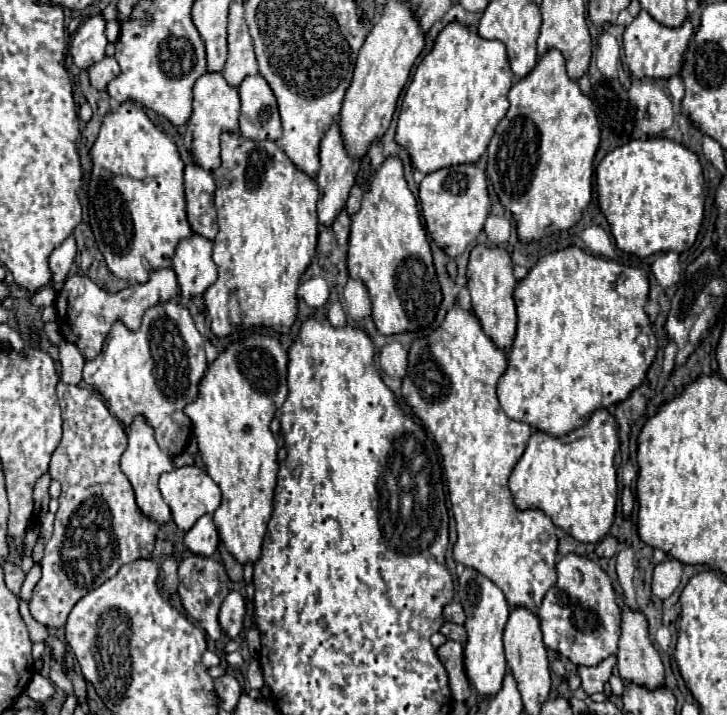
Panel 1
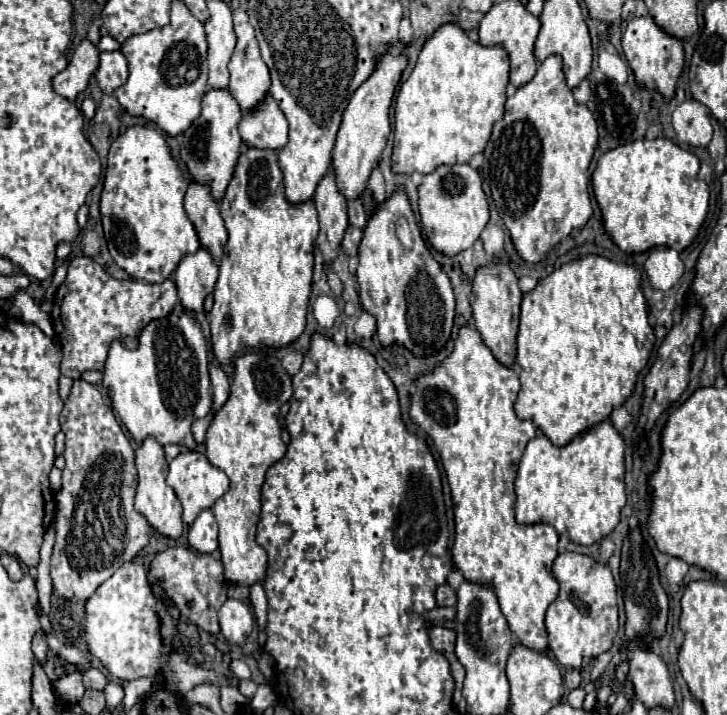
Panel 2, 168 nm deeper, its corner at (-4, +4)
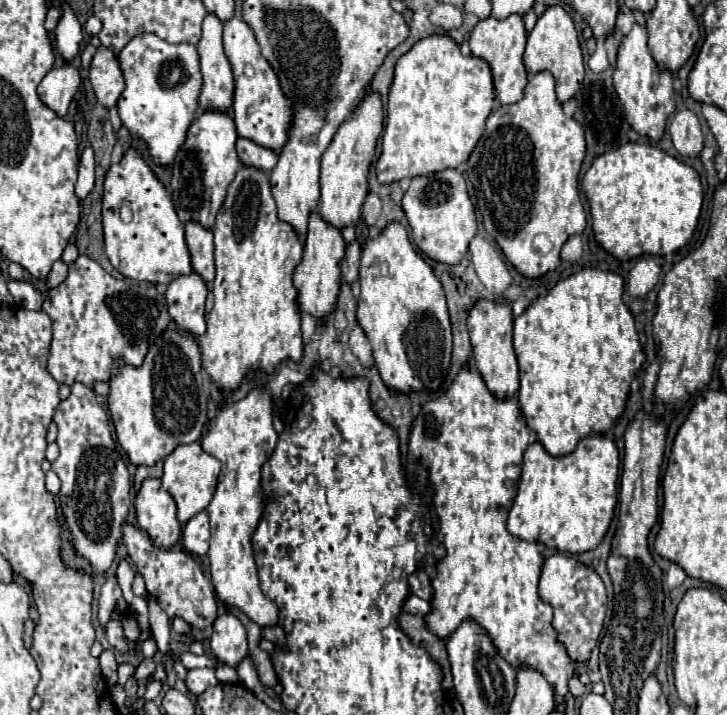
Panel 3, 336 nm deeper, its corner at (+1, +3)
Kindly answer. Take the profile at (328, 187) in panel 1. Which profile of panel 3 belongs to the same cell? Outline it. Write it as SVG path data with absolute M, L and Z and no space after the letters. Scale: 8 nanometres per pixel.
M316 212L310 216L310 226L308 226L308 240L304 246L304 258L298 264L294 272L294 286L298 290L298 310L300 314L310 314L312 318L326 318L334 312L336 300L340 294L340 262L344 258L344 240L338 228L326 224Z

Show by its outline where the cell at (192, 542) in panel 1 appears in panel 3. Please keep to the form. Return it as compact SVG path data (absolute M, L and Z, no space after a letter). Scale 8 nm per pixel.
M200 512L186 522L184 532L182 532L182 544L186 552L194 556L204 556L208 552L208 540L210 540L208 514Z

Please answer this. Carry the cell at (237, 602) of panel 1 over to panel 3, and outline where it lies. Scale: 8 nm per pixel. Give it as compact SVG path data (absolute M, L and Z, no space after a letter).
M224 612L222 616L216 618L214 632L210 638L210 650L218 662L234 666L234 668L248 654L246 630L234 614Z

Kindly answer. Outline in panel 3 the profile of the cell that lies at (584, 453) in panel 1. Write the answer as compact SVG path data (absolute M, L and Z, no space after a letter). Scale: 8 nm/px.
M588 436L572 454L560 458L550 456L540 442L530 444L524 454L518 494L508 512L508 532L520 540L540 542L558 552L578 554L594 550L608 532L614 516L618 474L620 454L608 436Z

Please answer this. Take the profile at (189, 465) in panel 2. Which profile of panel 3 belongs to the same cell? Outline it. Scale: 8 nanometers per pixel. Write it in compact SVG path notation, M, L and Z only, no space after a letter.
M190 442L176 446L166 458L164 458L164 476L162 476L162 486L172 494L172 498L178 504L178 522L186 524L192 516L202 512L208 502L212 500L212 492L216 486L216 480L220 476L222 464L218 458L206 454L200 446L200 442Z

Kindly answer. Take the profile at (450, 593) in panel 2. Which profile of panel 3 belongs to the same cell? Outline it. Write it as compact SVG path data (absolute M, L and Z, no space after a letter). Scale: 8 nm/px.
M424 570L412 572L410 578L408 578L408 586L410 586L412 594L416 594L418 598L430 602L430 598L432 598L432 584L430 584L430 576Z

